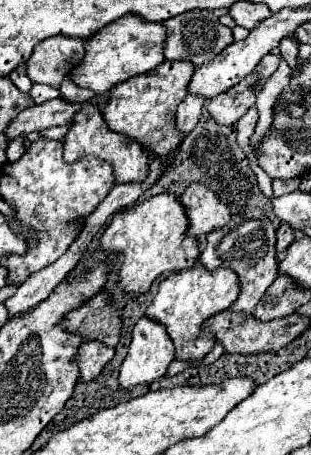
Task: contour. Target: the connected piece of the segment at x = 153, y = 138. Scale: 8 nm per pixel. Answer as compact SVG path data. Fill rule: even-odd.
M163 61L159 67L127 79L113 87L111 99L103 107L103 119L115 133L123 133L143 145L149 159L161 159L167 167L181 145L181 133L175 125L175 109L187 97L187 85L193 75L193 65L187 61Z

